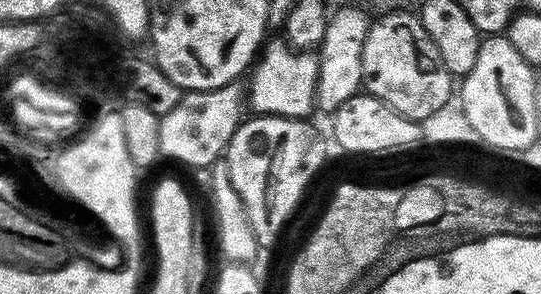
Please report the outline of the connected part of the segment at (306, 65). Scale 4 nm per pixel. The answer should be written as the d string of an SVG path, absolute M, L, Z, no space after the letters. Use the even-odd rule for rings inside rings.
M269 39L255 66L250 86L248 84L248 106L255 113L265 116L276 114L286 118L306 118L315 107L315 88L318 86L318 57L311 51L295 51L285 39Z

